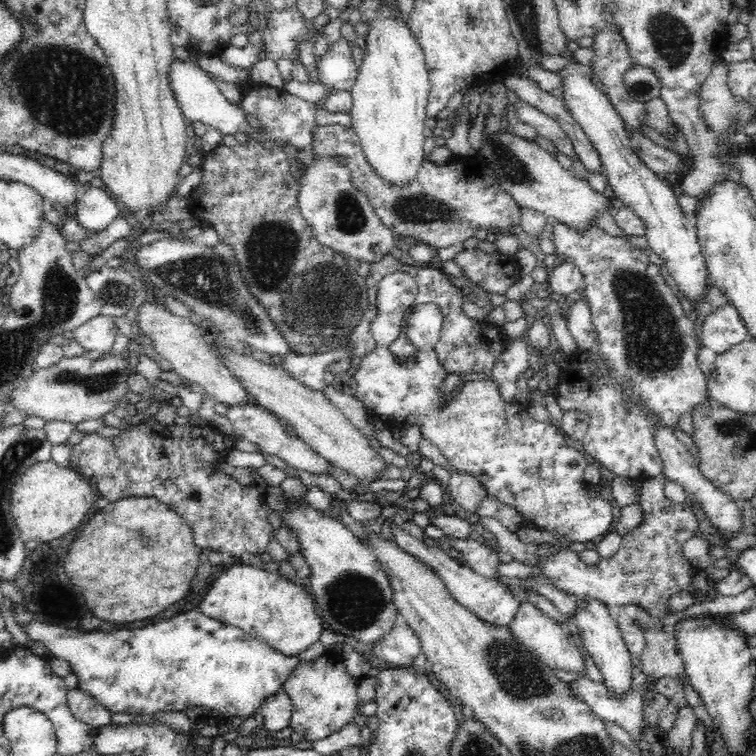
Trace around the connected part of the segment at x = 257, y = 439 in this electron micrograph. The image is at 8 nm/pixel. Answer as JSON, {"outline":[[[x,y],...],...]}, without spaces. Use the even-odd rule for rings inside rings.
{"outline":[[[246,404],[228,408],[226,416],[229,418],[234,430],[259,446],[261,448],[260,452],[282,458],[287,462],[288,467],[303,470],[310,474],[326,474],[326,476],[330,476],[330,470],[332,470],[330,462],[322,458],[317,452],[314,452],[303,440],[287,433],[284,421],[274,413],[263,409],[259,405]]]}

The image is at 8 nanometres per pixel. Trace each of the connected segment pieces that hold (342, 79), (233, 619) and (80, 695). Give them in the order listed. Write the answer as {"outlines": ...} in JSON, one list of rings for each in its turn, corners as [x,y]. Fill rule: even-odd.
{"outlines":[[[[341,37],[329,43],[329,49],[315,60],[319,81],[327,88],[350,91],[358,75],[351,55],[351,46]]],[[[235,563],[222,572],[216,571],[216,578],[208,588],[204,600],[200,602],[198,610],[214,620],[241,628],[286,656],[296,656],[306,650],[310,644],[319,640],[325,626],[305,582],[292,583],[279,573],[268,572],[266,569],[246,563]]],[[[78,687],[67,693],[67,704],[72,715],[86,725],[100,728],[111,724],[113,714]]]]}

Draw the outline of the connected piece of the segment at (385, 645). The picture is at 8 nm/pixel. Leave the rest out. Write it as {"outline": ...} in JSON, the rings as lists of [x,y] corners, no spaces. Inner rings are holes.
{"outline":[[[401,620],[392,626],[392,630],[388,634],[384,634],[380,640],[376,640],[373,646],[373,654],[395,668],[413,666],[414,659],[420,653],[420,639]]]}

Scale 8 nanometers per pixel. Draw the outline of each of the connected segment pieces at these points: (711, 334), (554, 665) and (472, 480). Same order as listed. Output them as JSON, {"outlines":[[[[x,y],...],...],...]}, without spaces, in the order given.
{"outlines":[[[[729,302],[704,318],[700,332],[702,346],[712,350],[714,354],[732,348],[734,344],[744,341],[747,336],[742,319]]],[[[530,602],[520,603],[516,610],[516,616],[508,625],[512,636],[520,646],[526,647],[539,661],[546,664],[550,669],[560,669],[566,672],[576,672],[586,675],[586,664],[580,648],[572,643],[569,632],[560,623],[548,618],[542,610],[536,608]]],[[[456,470],[454,473],[450,474],[451,478],[448,483],[448,487],[450,488],[450,492],[452,498],[460,505],[460,508],[464,508],[464,510],[468,510],[468,512],[472,512],[475,514],[476,518],[476,510],[480,504],[482,504],[483,496],[485,494],[485,488],[482,487],[480,480],[472,474],[464,473],[462,471]]]]}

